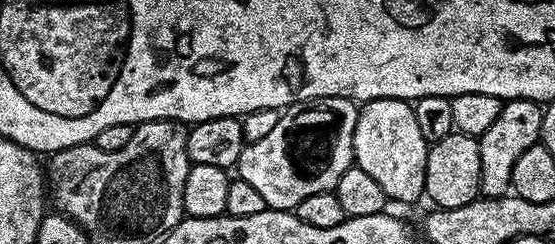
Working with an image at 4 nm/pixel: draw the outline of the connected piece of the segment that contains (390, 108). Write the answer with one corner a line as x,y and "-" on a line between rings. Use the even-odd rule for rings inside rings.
378,98
359,106
357,128
353,132
353,148
355,149
354,165
360,166
377,184
381,184
381,192
392,202
415,202
425,194
425,164
429,143
421,136
421,128
417,125
415,107
410,101
401,98

